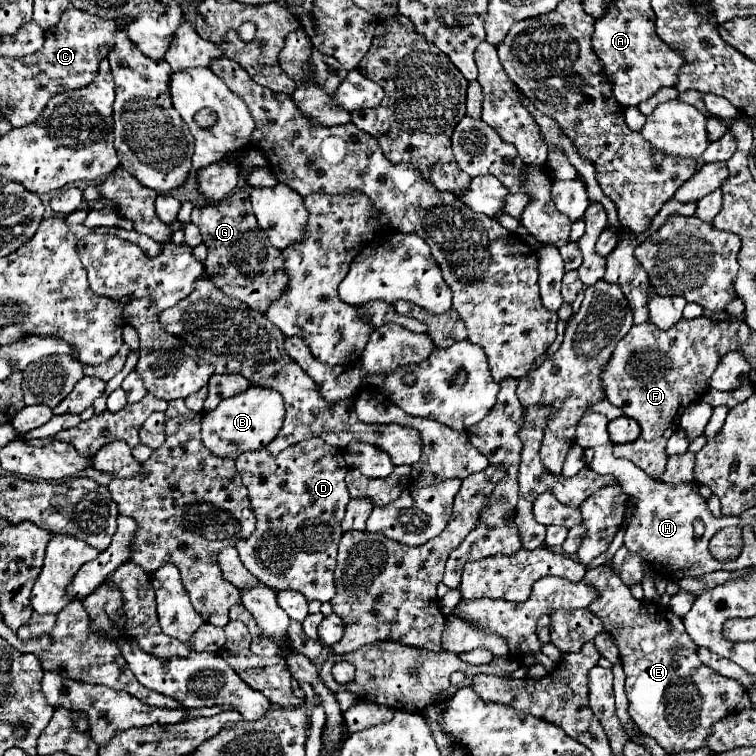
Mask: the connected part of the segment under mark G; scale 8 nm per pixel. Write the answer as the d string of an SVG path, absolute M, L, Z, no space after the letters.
M250 185L236 189L224 201L206 205L198 211L196 225L202 231L202 243L208 247L206 273L230 297L244 301L250 309L266 313L270 303L286 289L286 275L282 273L282 253L268 245L266 233L260 231L250 207Z

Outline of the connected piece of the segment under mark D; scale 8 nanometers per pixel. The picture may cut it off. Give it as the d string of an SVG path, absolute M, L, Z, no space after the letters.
M312 437L286 447L276 457L268 453L268 449L258 449L252 455L250 451L242 453L236 459L236 469L244 485L248 487L252 509L258 519L254 533L246 541L240 541L236 545L244 567L254 577L260 577L262 583L270 585L276 591L294 589L294 591L300 591L306 599L318 599L322 603L330 601L330 597L336 593L334 567L336 567L338 543L344 533L340 527L340 521L350 501L346 481L344 481L344 475L348 471L344 463L344 453L338 451L338 447L324 443L320 437L316 439Z

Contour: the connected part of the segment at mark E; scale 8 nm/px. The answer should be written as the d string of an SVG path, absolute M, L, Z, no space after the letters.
M600 565L584 575L584 581L592 585L598 593L598 599L592 601L588 609L602 619L604 631L610 633L612 641L620 651L620 661L626 673L626 695L630 705L628 709L630 717L634 719L638 729L644 731L648 737L652 737L666 753L676 753L680 749L700 749L700 745L704 745L710 737L710 727L718 719L724 719L736 709L736 705L744 695L744 687L734 679L718 675L698 659L696 645L688 637L688 633L672 631L672 627L676 627L676 621L680 621L680 617L676 617L668 607L646 603L646 601L640 601L636 605L634 597L630 595L630 589L622 583L622 579L616 573L606 577L606 573L612 571Z

